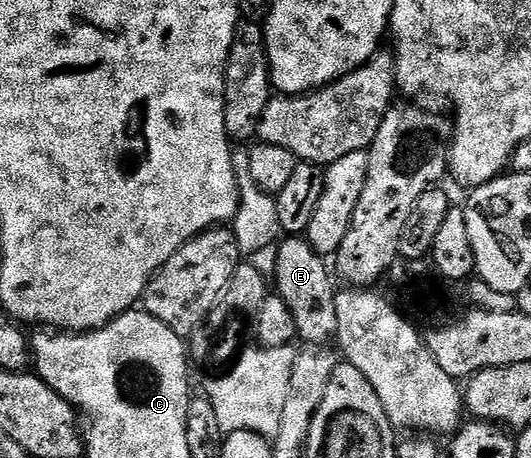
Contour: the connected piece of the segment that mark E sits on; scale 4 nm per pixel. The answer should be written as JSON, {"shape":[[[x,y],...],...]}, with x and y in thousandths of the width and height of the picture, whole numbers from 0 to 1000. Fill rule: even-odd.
{"shape":[[[542,515],[537,517],[533,526],[525,531],[525,535],[522,535],[522,585],[516,600],[516,633],[518,640],[525,646],[525,651],[531,653],[533,659],[539,664],[539,672],[546,672],[546,681],[554,690],[554,707],[557,710],[559,731],[563,731],[567,740],[574,738],[574,742],[580,745],[574,749],[580,751],[610,751],[616,749],[610,747],[616,742],[616,738],[620,738],[620,742],[631,740],[633,718],[637,716],[637,672],[633,670],[633,646],[637,640],[637,624],[631,624],[631,620],[625,618],[627,592],[621,587],[621,581],[620,581],[621,592],[618,592],[618,581],[610,572],[616,570],[612,570],[606,557],[601,550],[597,550],[597,546],[593,546],[593,541],[588,535],[584,535],[584,531],[580,531],[578,517]]]}

